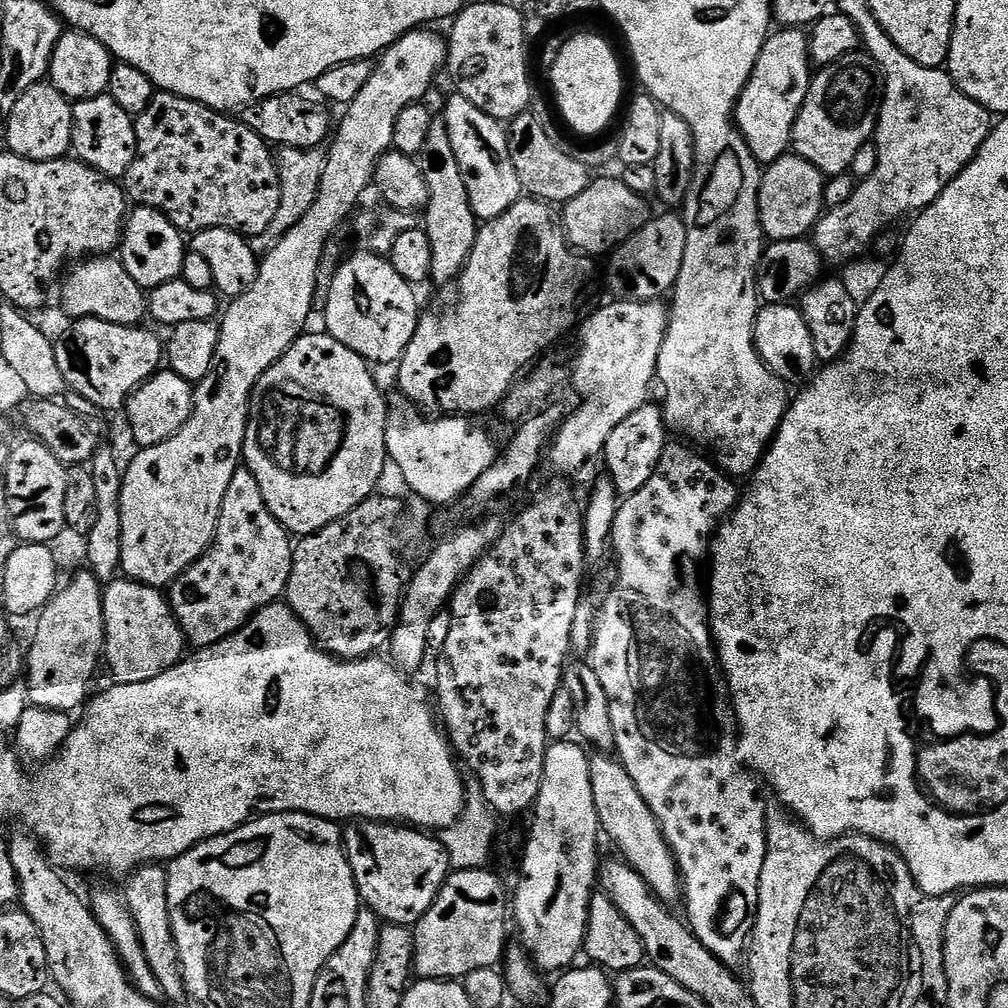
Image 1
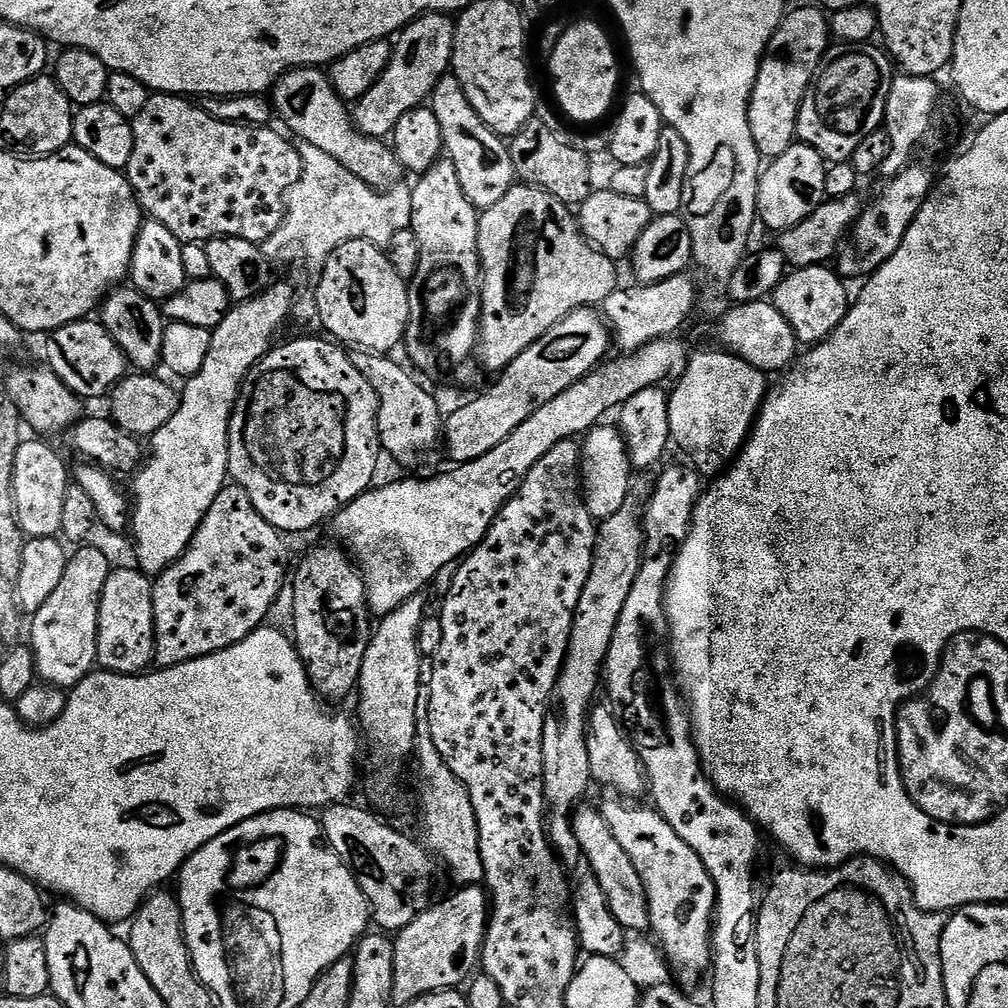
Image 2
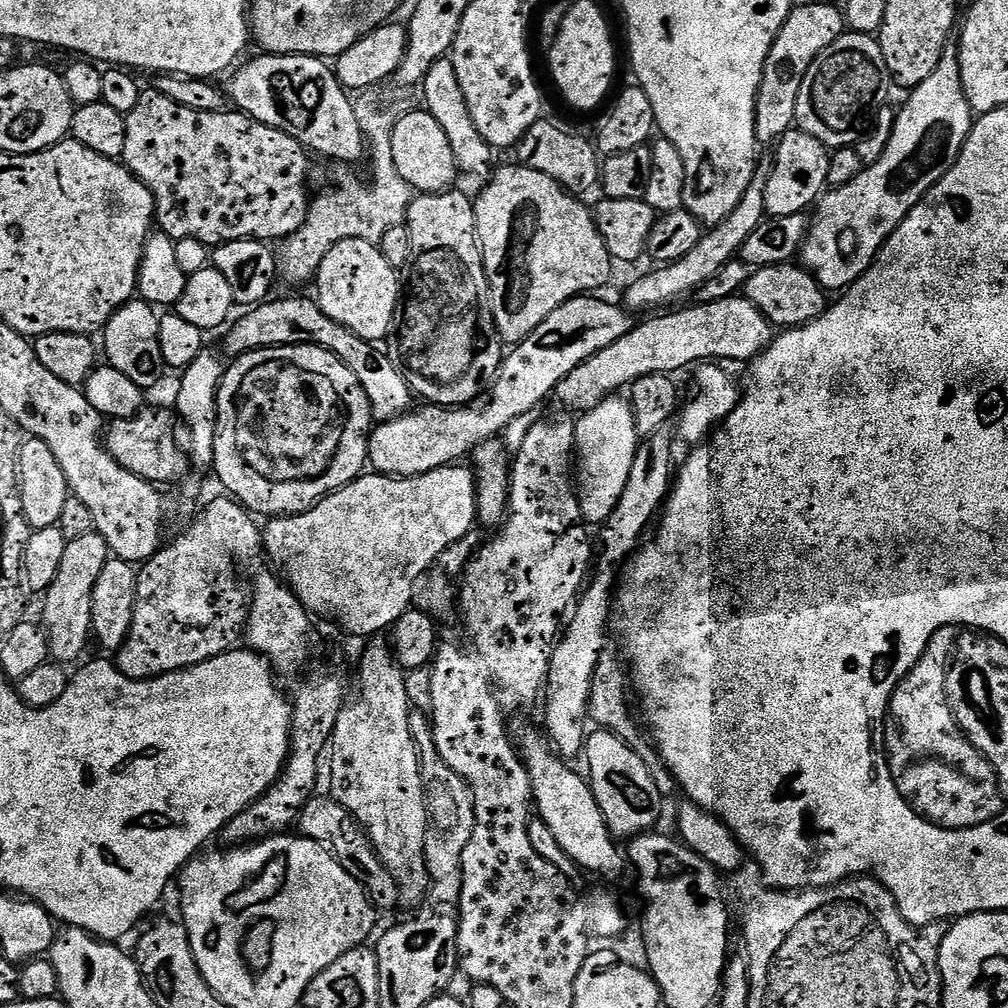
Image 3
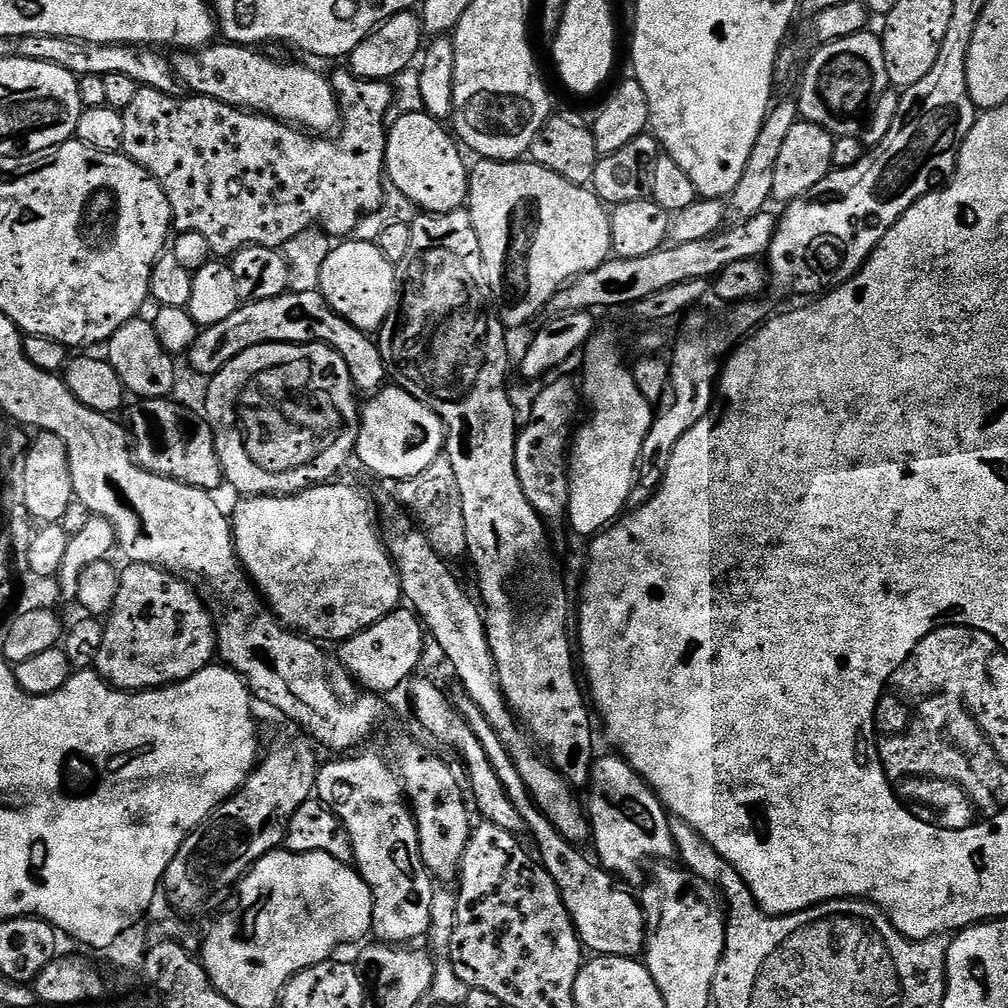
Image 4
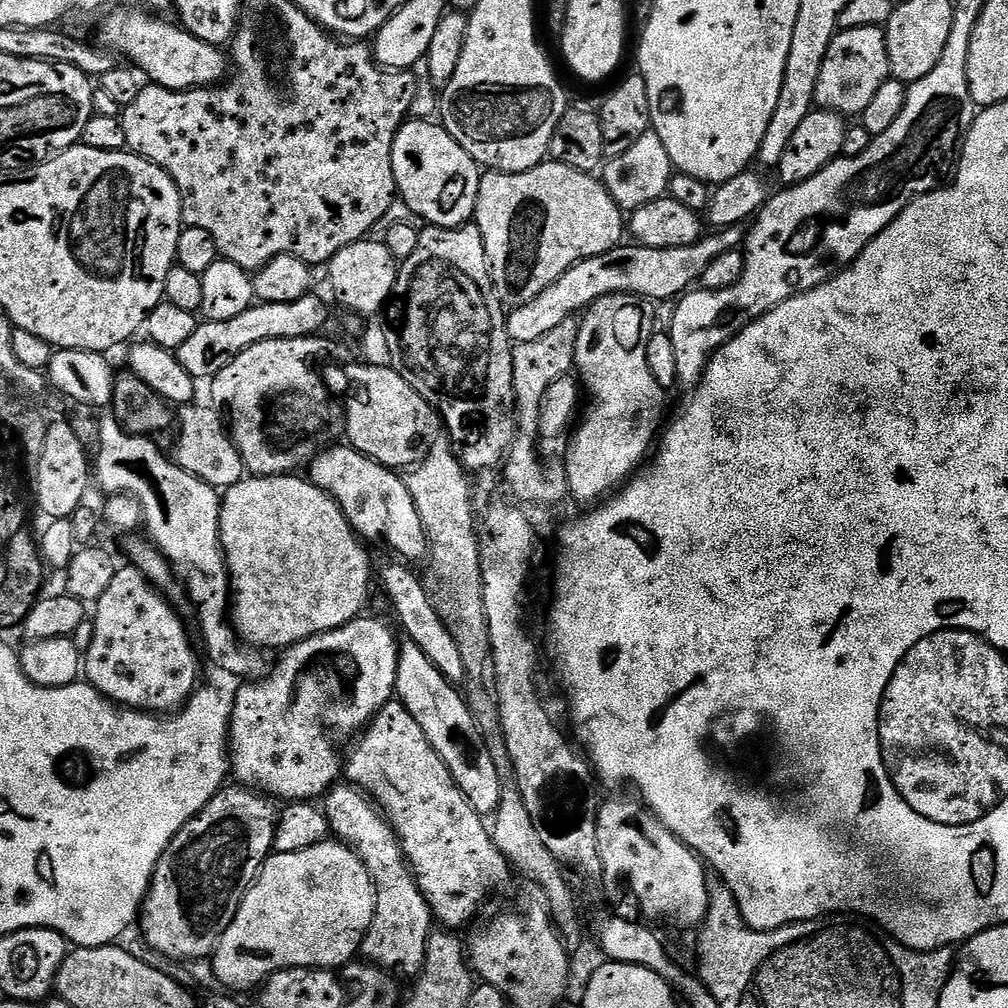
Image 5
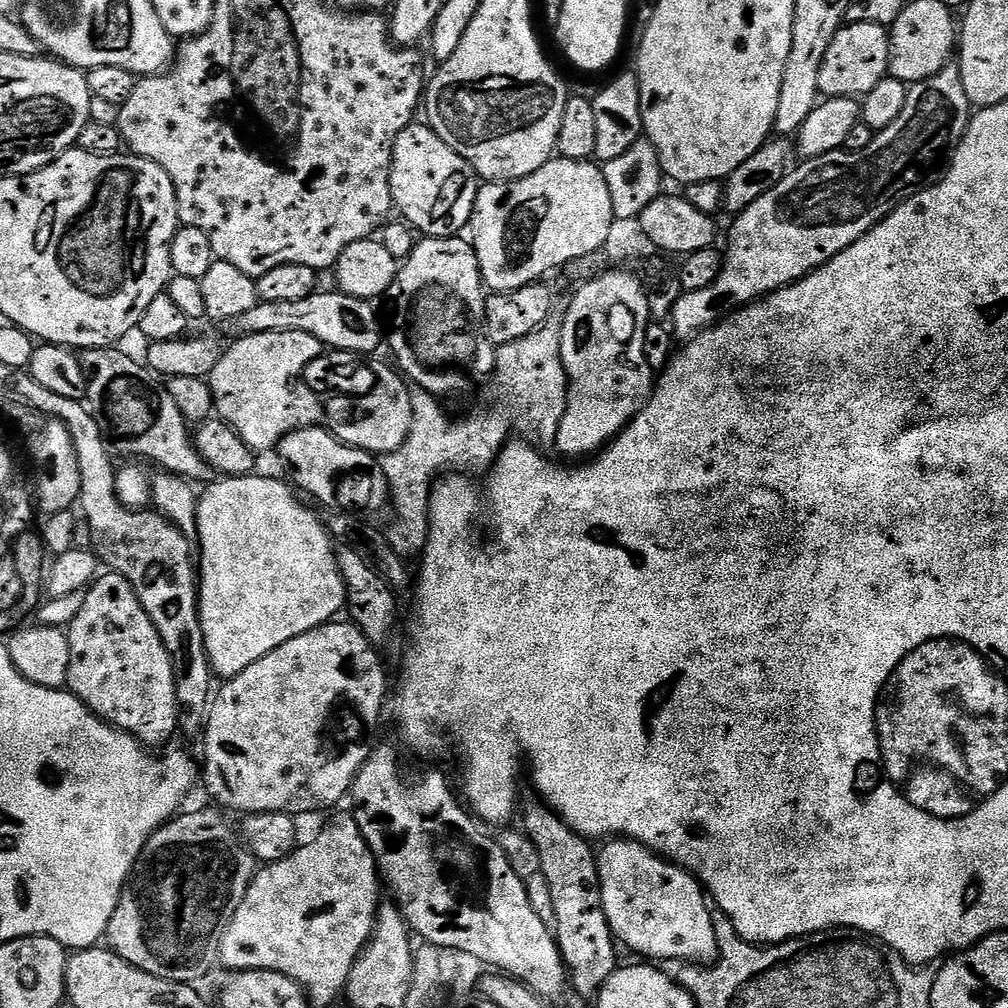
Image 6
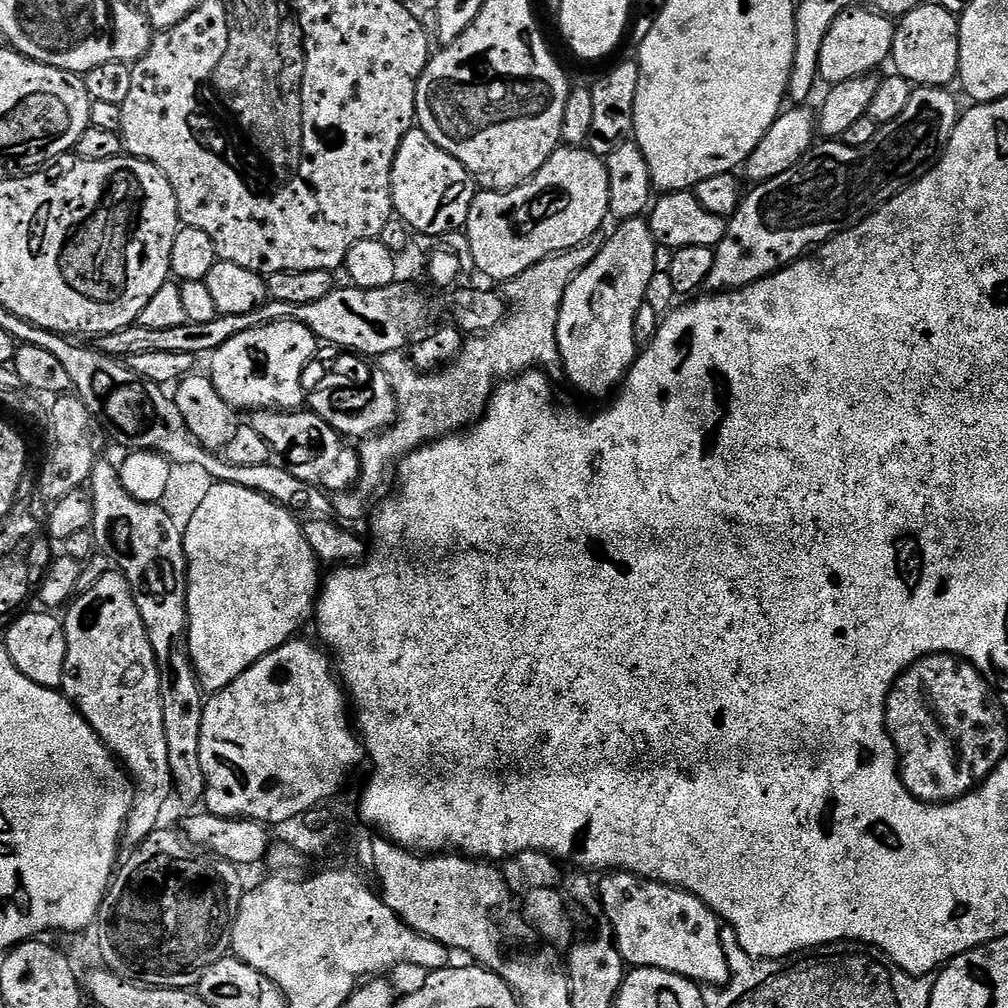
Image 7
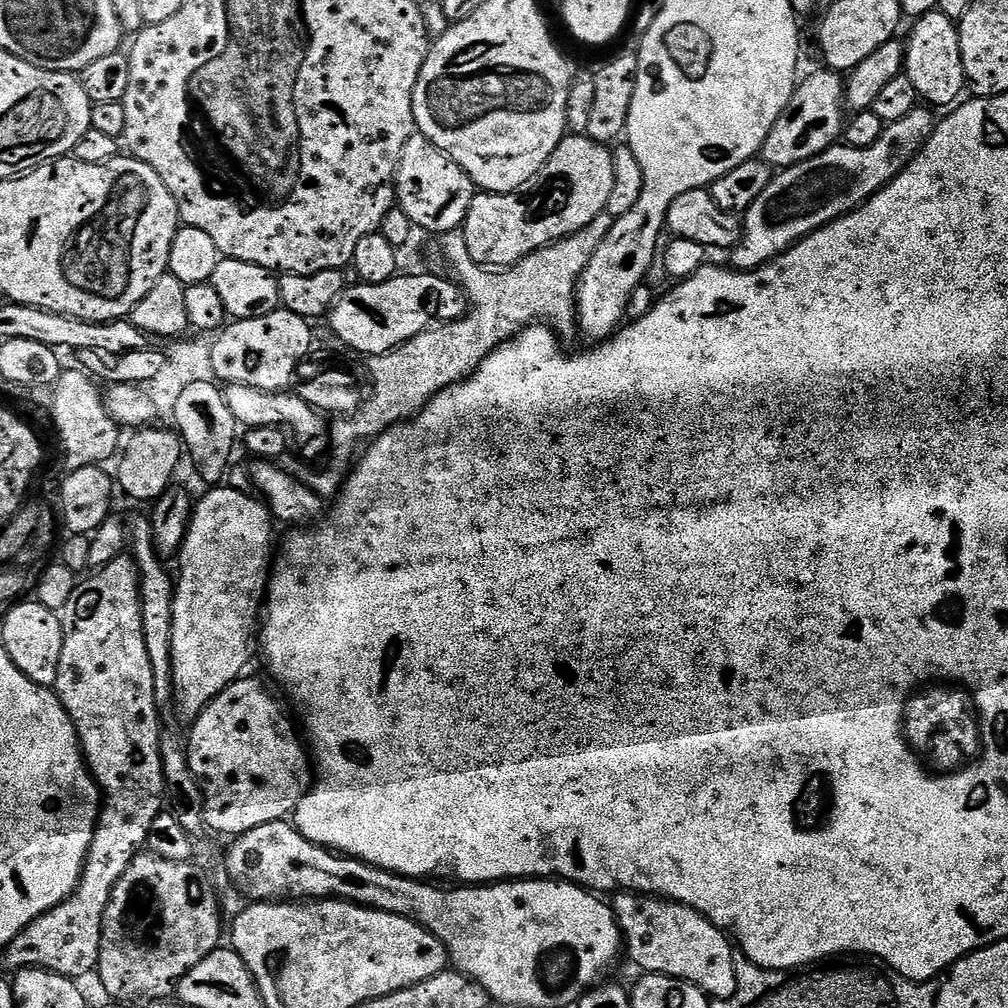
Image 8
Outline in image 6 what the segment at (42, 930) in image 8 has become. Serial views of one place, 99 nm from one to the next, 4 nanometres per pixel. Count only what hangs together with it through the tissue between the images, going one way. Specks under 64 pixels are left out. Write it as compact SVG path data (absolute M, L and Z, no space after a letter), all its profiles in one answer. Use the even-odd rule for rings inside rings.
M110 571L97 575L86 591L82 611L66 631L70 642L67 691L83 702L95 716L100 716L107 724L113 724L123 732L129 732L149 749L156 750L159 744L166 743L178 732L180 707L172 659L158 636L158 630L154 630L154 622L150 622L150 614L142 610L142 602L138 602L126 578Z

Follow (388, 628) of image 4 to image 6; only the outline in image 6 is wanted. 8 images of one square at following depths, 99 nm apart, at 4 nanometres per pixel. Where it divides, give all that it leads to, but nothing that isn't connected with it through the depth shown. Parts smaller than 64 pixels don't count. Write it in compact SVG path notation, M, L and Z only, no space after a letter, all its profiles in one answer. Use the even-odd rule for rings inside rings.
M329 622L310 630L306 634L298 634L298 638L290 638L290 642L282 642L278 650L270 650L266 658L258 658L254 666L246 666L242 674L223 681L224 689L215 693L208 709L206 727L202 733L204 740L204 764L202 760L202 784L208 787L215 803L221 809L233 808L239 814L253 812L284 812L287 816L301 818L307 812L324 812L332 808L340 799L347 797L352 790L352 783L368 761L368 755L374 747L372 731L380 720L380 711L384 708L384 695L388 692L388 676L384 673L384 664L372 641L364 637L364 631L351 622Z

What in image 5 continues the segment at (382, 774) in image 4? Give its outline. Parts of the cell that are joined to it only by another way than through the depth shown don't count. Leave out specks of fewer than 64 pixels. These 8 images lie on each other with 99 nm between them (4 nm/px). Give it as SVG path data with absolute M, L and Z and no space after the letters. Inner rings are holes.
M347 782L337 783L328 789L322 800L322 811L335 839L355 852L376 886L374 918L360 947L363 959L380 970L389 968L409 978L419 976L424 969L426 942L434 931L434 921L412 869L404 858L404 851L400 849L396 831L372 800Z

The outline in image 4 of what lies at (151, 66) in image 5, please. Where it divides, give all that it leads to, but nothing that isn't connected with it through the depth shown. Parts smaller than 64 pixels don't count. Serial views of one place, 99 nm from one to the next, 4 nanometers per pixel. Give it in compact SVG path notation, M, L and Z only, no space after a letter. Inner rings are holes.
M216 42L203 50L177 51L171 57L170 63L176 77L184 83L189 93L217 100L230 105L231 108L271 116L273 120L281 120L283 124L290 124L293 128L309 134L335 133L341 123L340 103L336 101L336 91L332 88L331 79L304 64L279 64L260 52L263 51L253 50L242 44Z

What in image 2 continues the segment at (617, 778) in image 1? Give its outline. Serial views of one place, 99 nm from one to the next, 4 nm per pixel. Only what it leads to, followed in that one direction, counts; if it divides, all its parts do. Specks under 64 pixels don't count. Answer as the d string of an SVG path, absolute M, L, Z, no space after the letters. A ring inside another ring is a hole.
M612 798L598 811L604 815L608 829L618 838L618 846L626 850L648 899L651 935L658 941L664 959L680 975L679 983L692 984L712 963L712 917L716 915L716 887L702 866L702 858L674 834L670 822L660 817L655 807L631 808L631 803Z

